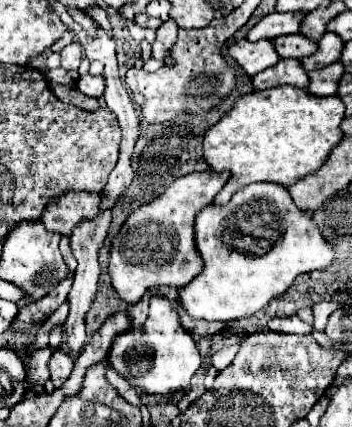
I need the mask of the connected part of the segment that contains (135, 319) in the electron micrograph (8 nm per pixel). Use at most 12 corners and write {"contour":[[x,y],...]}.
{"contour":[[150,291],[138,303],[128,307],[132,327],[146,321]]}

